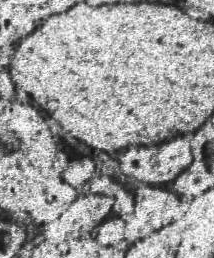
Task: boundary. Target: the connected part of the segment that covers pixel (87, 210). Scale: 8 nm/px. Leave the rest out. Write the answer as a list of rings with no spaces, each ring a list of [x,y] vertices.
[[[80,195],[56,221],[44,225],[46,241],[66,241],[92,233],[112,213],[114,199],[106,195]]]

